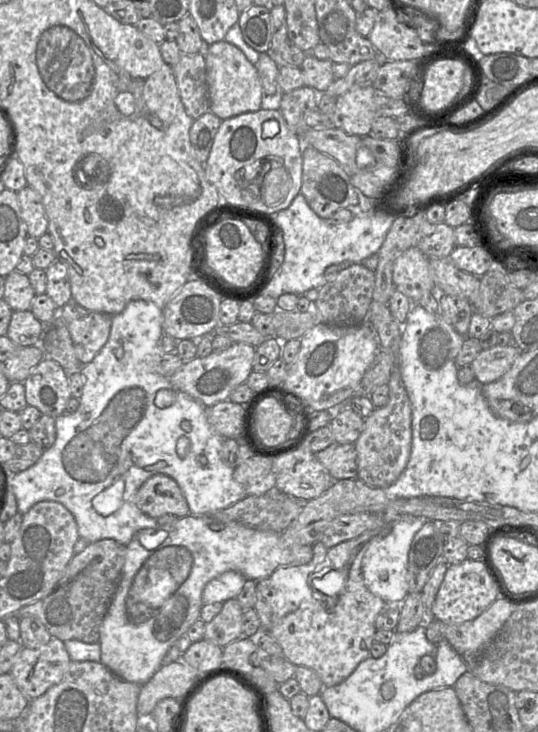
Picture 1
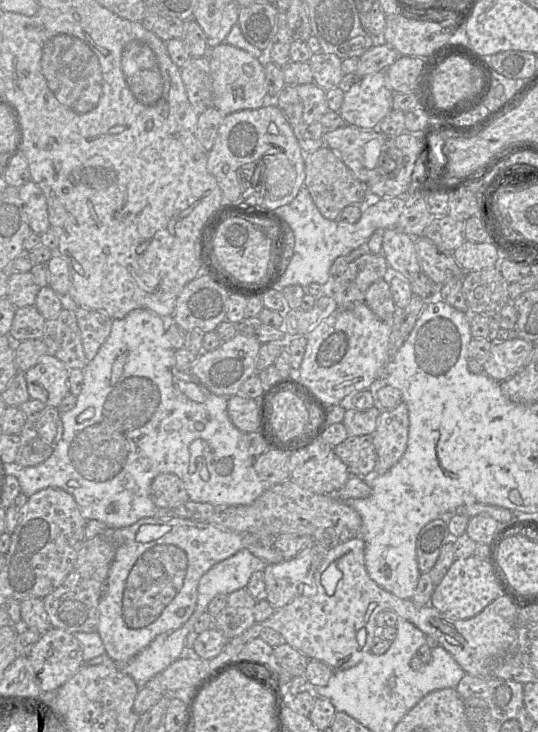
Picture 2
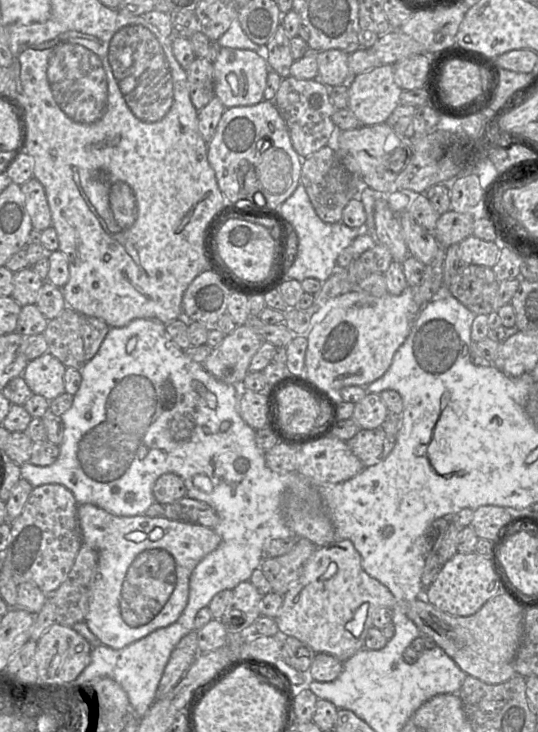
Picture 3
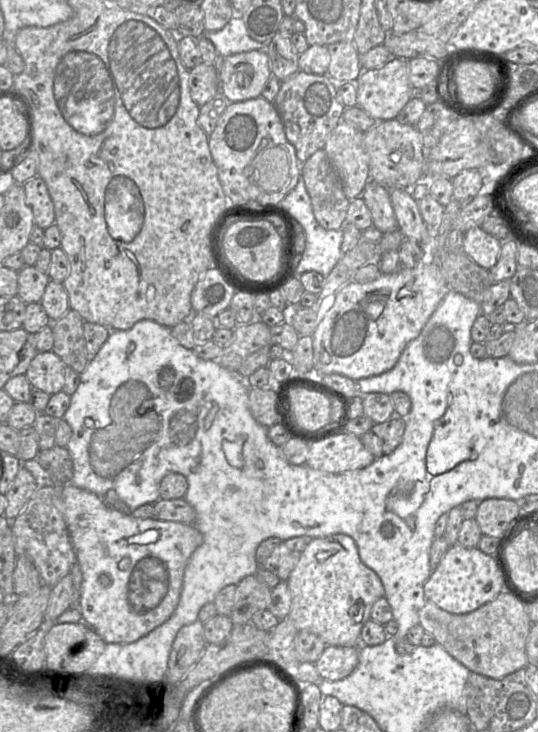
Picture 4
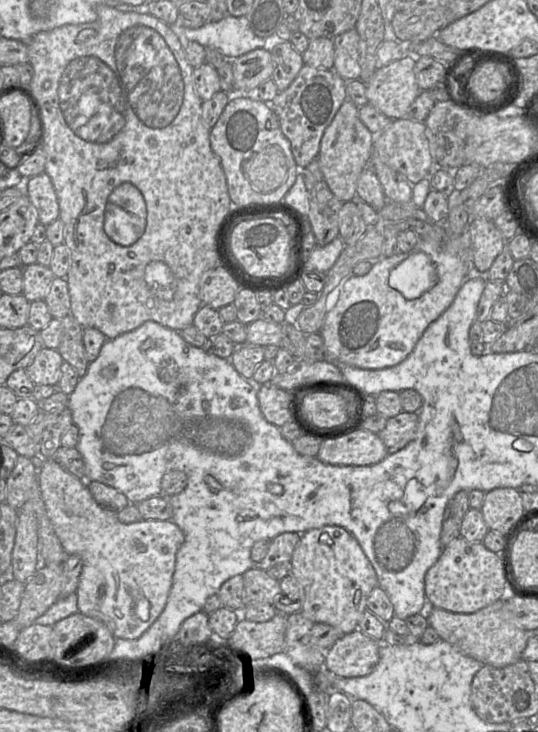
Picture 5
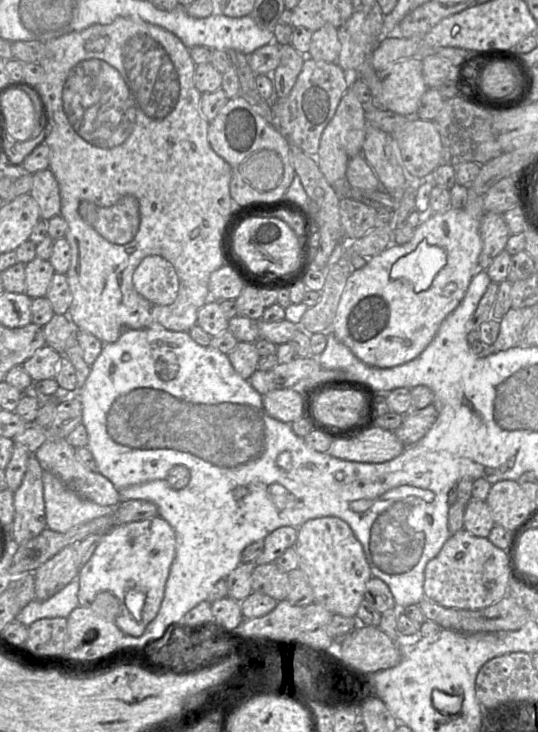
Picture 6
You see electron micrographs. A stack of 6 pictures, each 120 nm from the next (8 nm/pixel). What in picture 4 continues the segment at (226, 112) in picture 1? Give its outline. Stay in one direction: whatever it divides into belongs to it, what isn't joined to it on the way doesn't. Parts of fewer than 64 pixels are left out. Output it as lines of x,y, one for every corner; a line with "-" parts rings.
259,51
225,57
218,77
220,92
229,102
258,98
272,77
269,57

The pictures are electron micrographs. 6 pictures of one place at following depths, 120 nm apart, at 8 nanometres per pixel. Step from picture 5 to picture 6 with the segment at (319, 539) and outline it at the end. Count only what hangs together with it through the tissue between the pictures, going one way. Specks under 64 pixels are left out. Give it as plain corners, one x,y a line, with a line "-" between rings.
336,516
307,520
298,528
294,547
298,554
298,568
308,579
314,602
332,614
354,617
372,574
363,547
348,523

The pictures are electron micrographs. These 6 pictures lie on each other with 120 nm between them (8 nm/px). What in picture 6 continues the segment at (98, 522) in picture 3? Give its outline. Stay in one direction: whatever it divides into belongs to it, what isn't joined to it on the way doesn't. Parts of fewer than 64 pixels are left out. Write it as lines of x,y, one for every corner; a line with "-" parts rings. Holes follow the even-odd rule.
43,471
42,480
46,526
50,530
63,533
81,523
114,514
116,507
100,506
80,497
48,471
-
160,516
111,528
102,535
95,551
79,570
79,606
88,607
99,592
110,592
119,603
117,627
127,635
142,635
160,609
175,548
174,530

